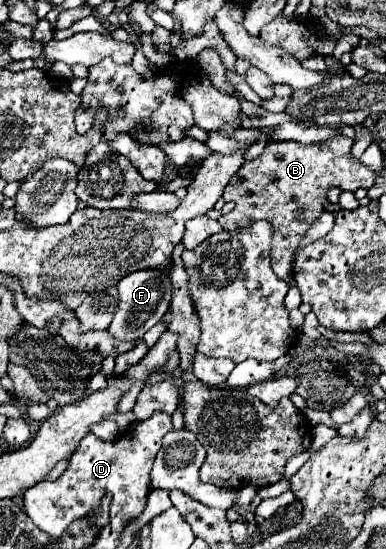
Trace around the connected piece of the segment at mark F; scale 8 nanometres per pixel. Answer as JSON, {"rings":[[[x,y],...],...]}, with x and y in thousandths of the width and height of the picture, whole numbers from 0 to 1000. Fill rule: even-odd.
{"rings":[[[373,490],[368,497],[337,497],[306,515],[306,566],[280,596],[280,607],[311,621],[352,621],[389,596],[399,596],[430,570],[446,545],[440,505],[415,490]]]}

